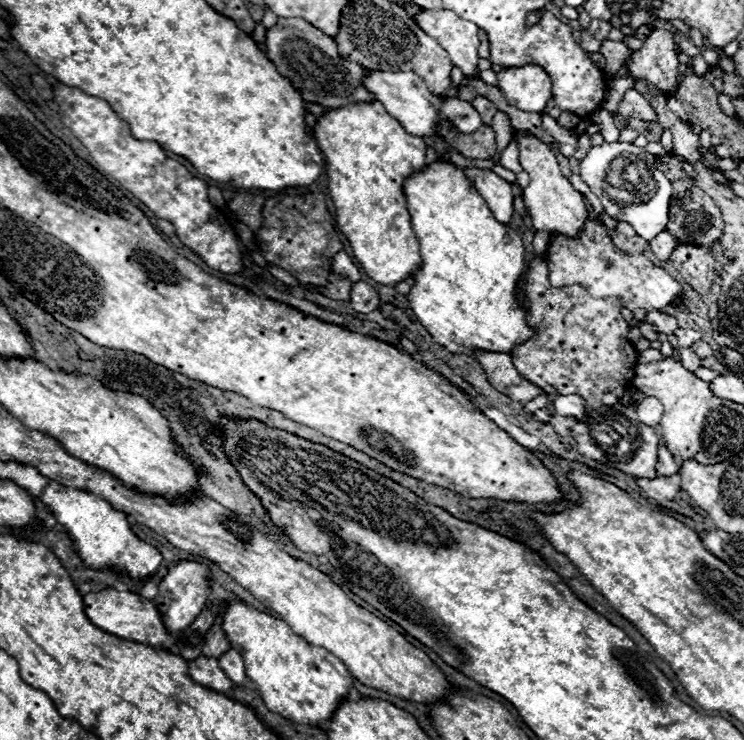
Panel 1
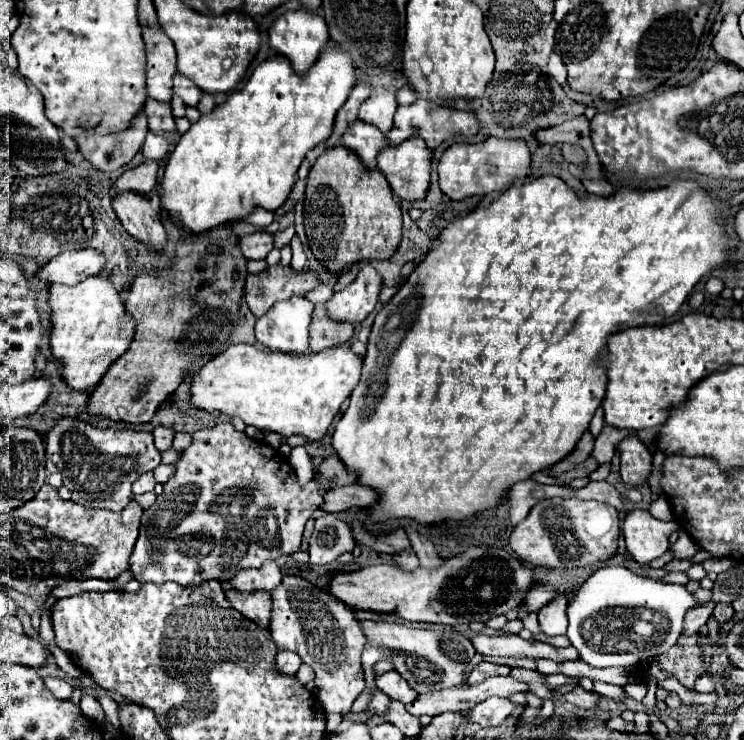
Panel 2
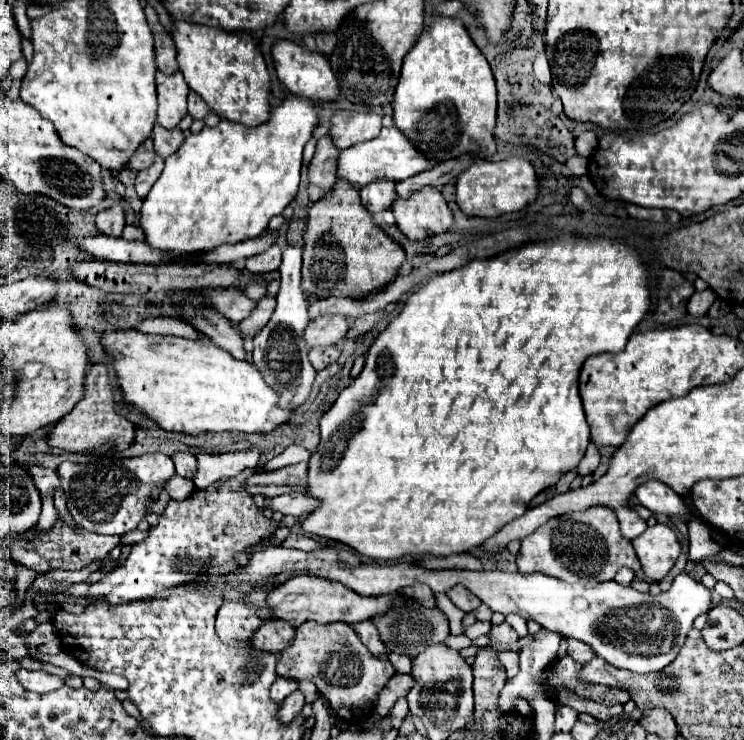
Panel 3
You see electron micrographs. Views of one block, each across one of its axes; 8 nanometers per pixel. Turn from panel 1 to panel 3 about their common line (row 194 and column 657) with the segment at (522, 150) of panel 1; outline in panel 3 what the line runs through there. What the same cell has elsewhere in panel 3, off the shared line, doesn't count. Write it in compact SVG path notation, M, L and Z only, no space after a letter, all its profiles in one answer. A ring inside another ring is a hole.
M666 524L646 528L646 532L634 538L632 544L642 564L642 572L652 582L662 582L680 556L680 542L674 530Z

